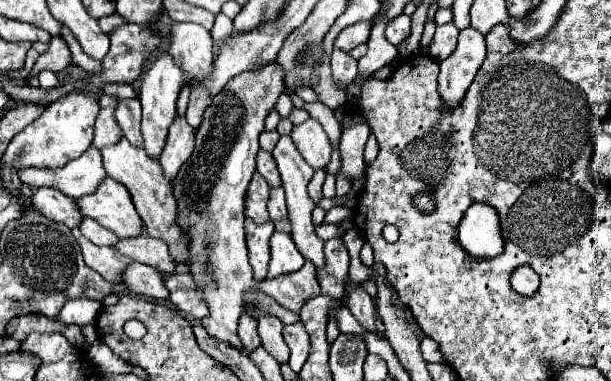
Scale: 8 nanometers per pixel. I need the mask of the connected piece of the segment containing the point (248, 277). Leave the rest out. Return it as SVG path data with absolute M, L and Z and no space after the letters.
M275 62L265 64L257 70L243 72L239 76L235 76L233 80L229 80L225 84L225 88L213 98L213 104L207 108L203 124L197 130L195 150L193 150L191 158L181 166L177 178L173 180L175 198L179 204L177 206L177 212L179 212L177 222L191 236L189 254L191 254L193 262L189 266L189 272L193 274L193 280L201 288L201 292L207 300L207 306L209 306L209 316L201 320L201 326L207 330L209 336L213 336L225 344L231 344L233 348L239 348L239 352L243 352L243 344L237 336L237 320L241 316L243 294L247 290L261 288L265 294L273 296L281 306L285 306L293 312L299 312L307 300L317 296L317 288L319 288L317 286L317 270L308 260L305 260L303 268L297 270L295 274L279 276L279 278L271 278L271 280L263 280L263 282L253 280L253 270L247 260L247 246L245 246L245 232L243 232L243 220L245 220L243 200L245 200L245 192L251 182L251 176L255 172L259 134L263 132L267 114L275 108L275 102L281 94L287 94L287 86L283 84L283 68L279 68L279 64L275 64Z

